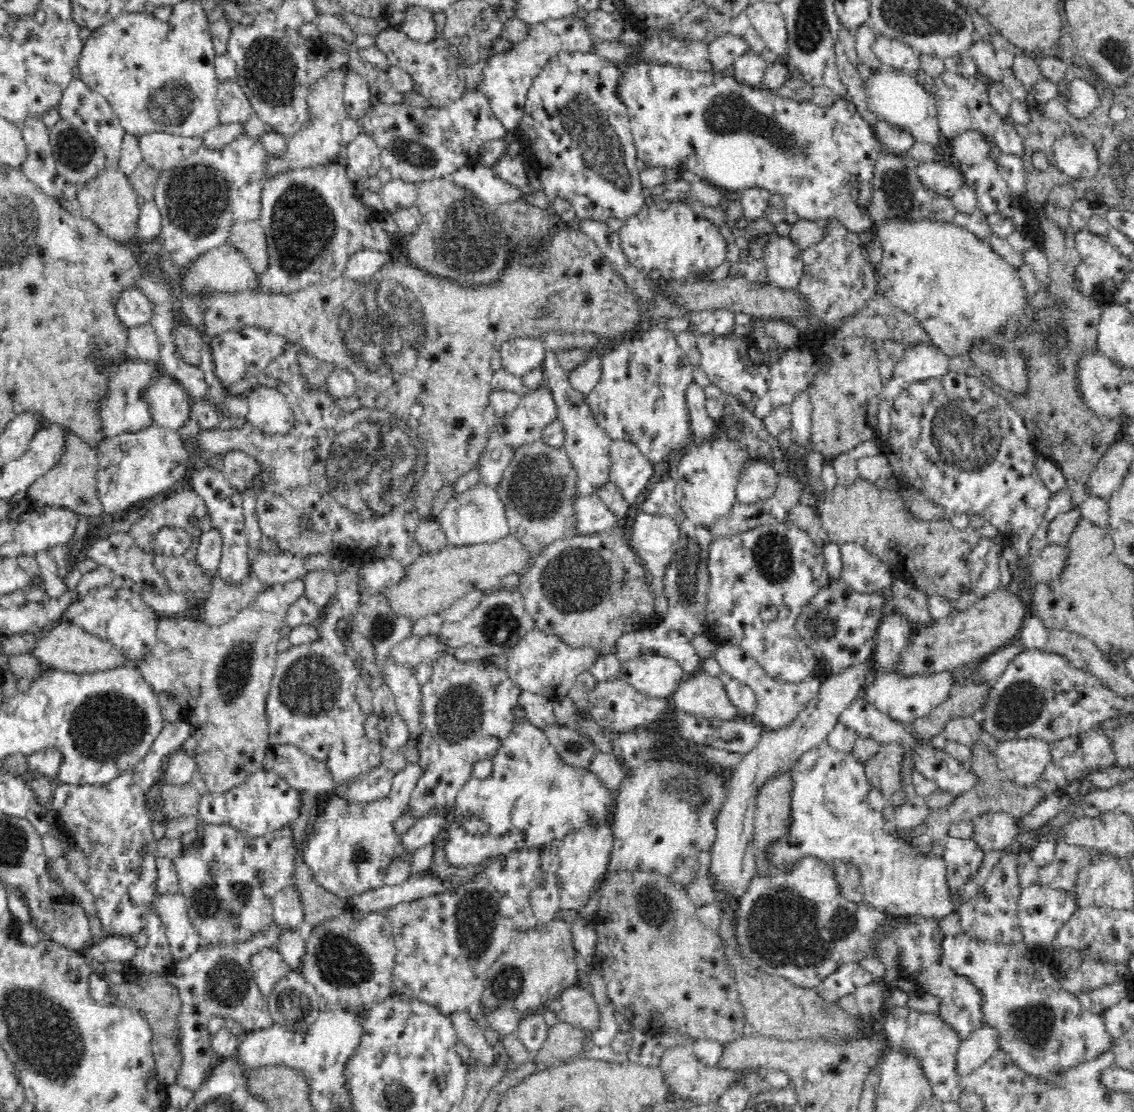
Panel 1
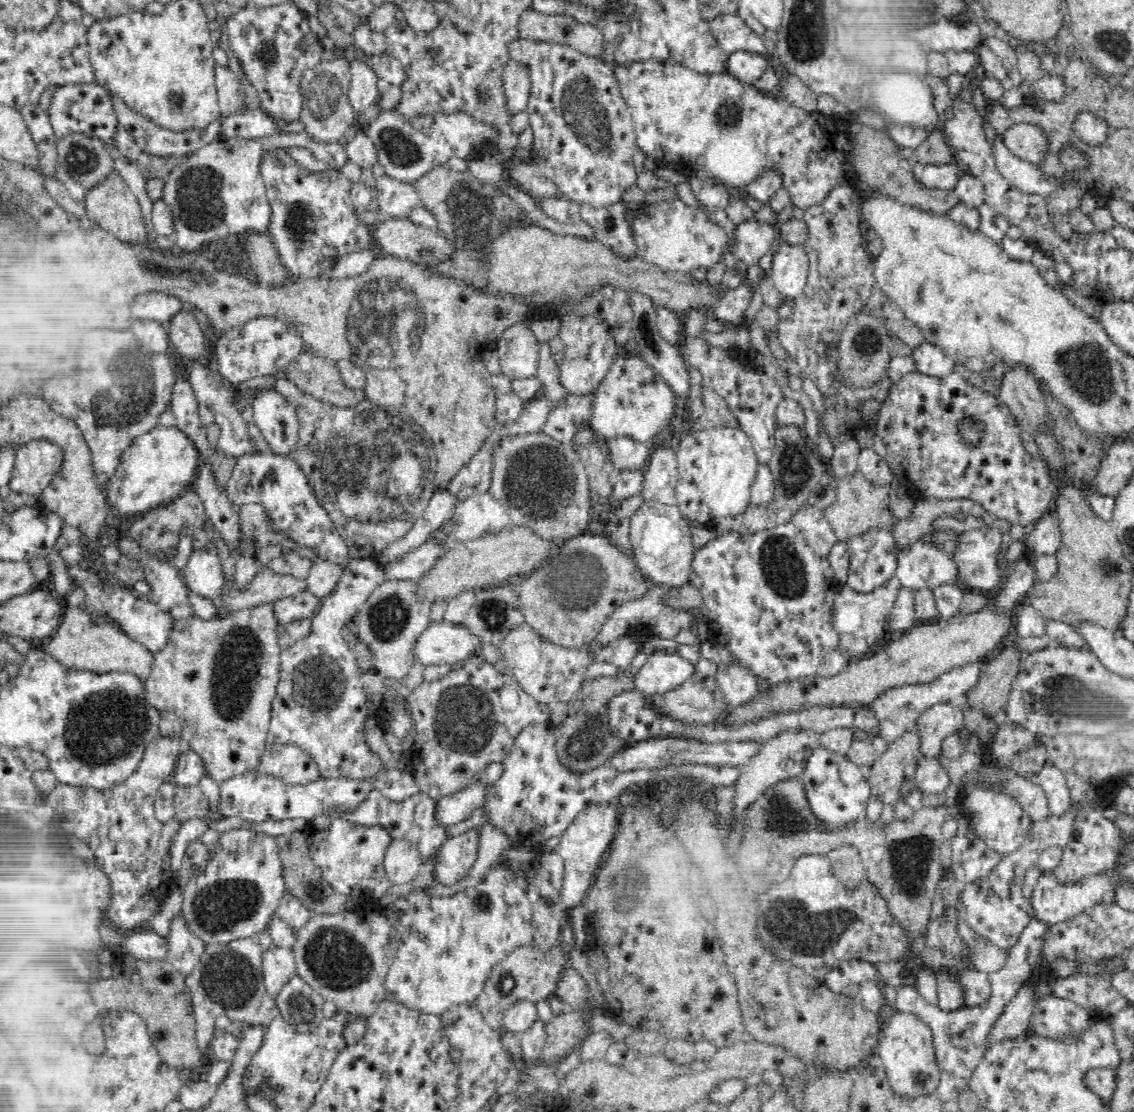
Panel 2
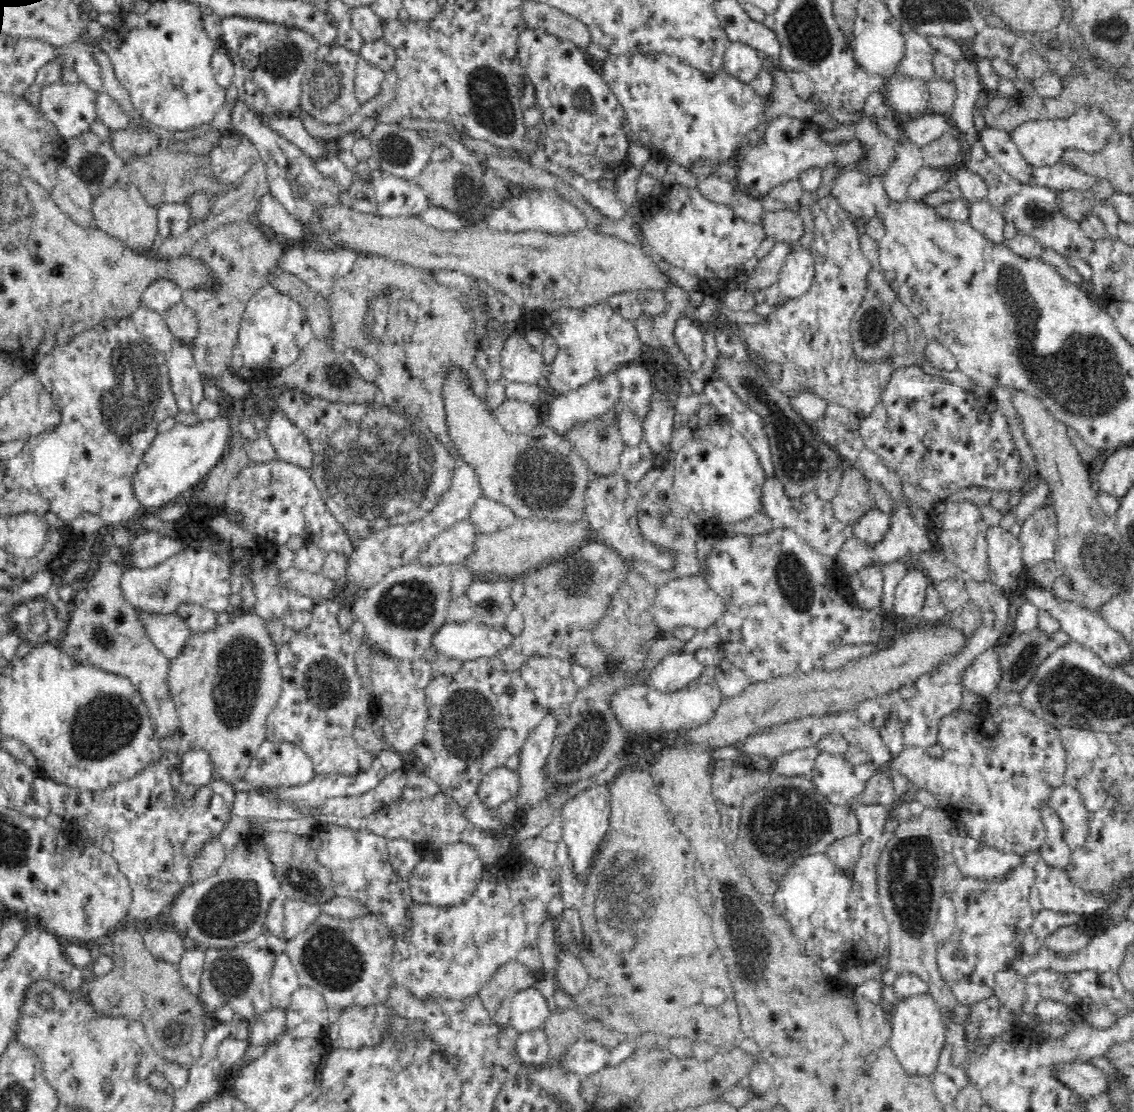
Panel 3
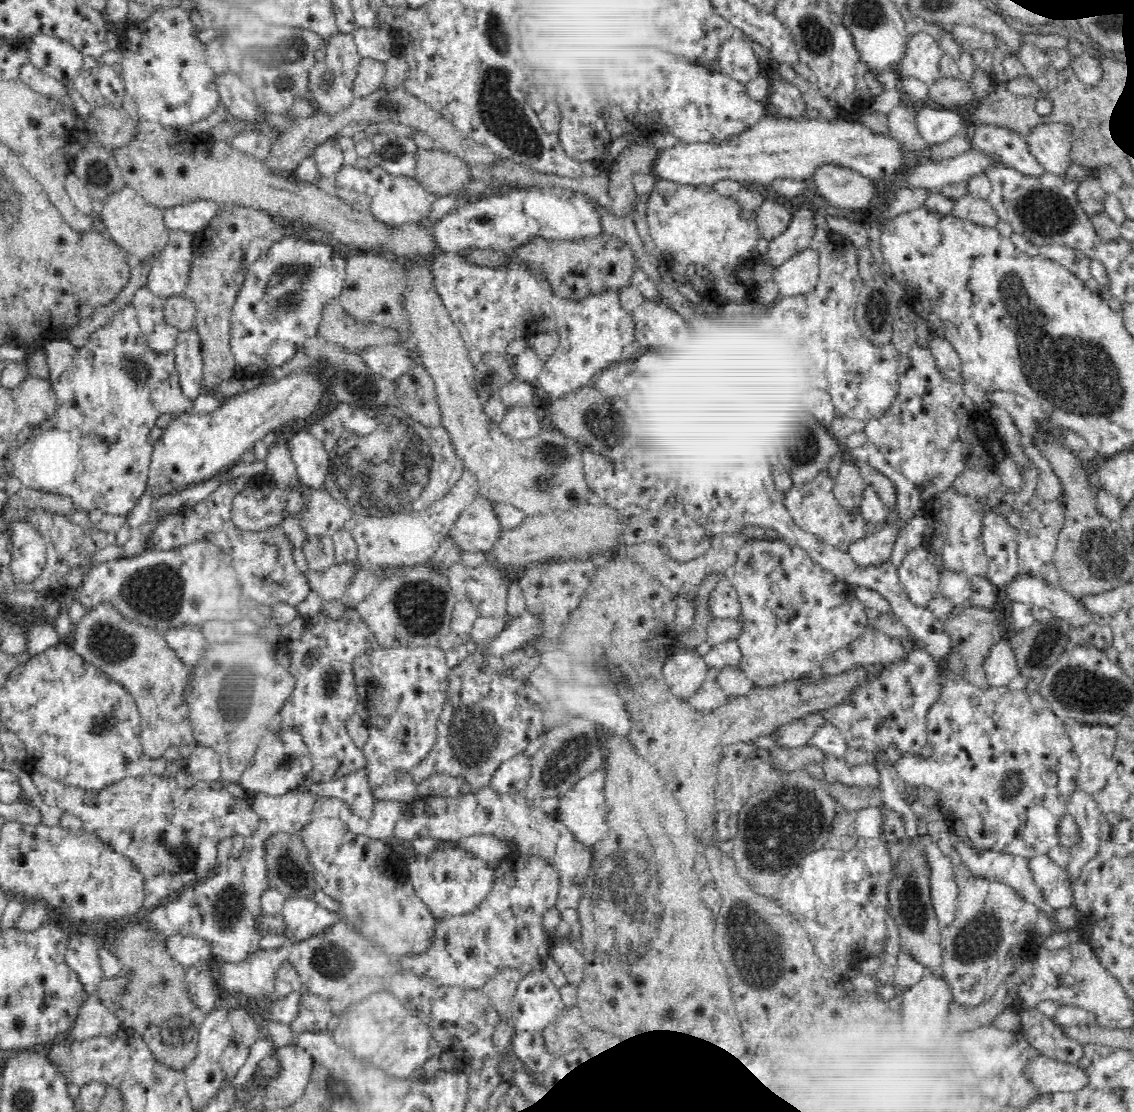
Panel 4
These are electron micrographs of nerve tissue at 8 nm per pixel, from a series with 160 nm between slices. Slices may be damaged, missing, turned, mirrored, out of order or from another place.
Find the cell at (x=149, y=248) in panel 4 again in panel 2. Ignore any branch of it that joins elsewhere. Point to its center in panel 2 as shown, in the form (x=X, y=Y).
(x=112, y=205)

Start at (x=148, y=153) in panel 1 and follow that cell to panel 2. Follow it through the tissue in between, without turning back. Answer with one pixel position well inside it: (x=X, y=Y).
(x=155, y=140)

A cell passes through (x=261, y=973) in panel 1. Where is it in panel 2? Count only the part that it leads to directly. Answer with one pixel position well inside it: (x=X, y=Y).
(x=279, y=965)

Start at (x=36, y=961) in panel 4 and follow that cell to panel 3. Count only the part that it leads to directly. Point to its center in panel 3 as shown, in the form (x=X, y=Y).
(x=39, y=958)

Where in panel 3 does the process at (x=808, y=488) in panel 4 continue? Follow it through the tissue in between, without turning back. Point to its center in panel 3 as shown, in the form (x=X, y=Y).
(x=814, y=520)

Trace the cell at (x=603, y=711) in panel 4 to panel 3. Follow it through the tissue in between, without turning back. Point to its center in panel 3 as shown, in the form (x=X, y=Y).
(x=639, y=710)

